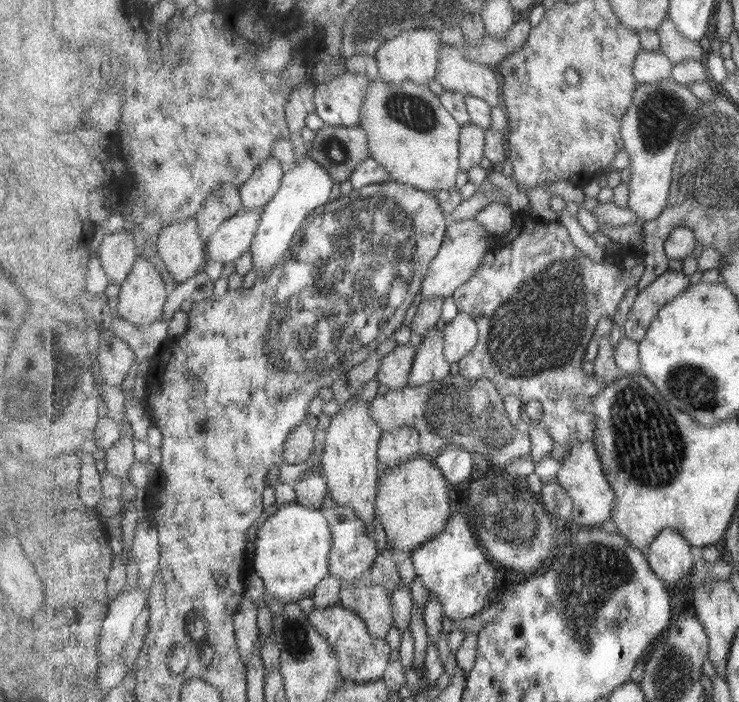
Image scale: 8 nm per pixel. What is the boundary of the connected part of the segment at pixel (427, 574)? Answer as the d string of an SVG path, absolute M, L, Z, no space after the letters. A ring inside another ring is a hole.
M454 501L452 511L449 524L445 525L445 532L429 539L411 552L410 557L416 576L423 577L429 592L435 593L443 604L443 616L455 622L471 618L491 606L491 594L495 590L499 572L485 549L481 548L473 525L471 526L467 514L461 510L457 501Z

